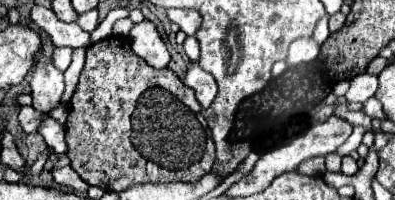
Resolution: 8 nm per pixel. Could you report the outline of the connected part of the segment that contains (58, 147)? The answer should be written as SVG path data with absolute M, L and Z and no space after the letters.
M48 115L44 116L42 120L39 133L41 133L47 145L53 148L56 154L66 153L68 146L65 141L65 130L62 129L64 127Z

